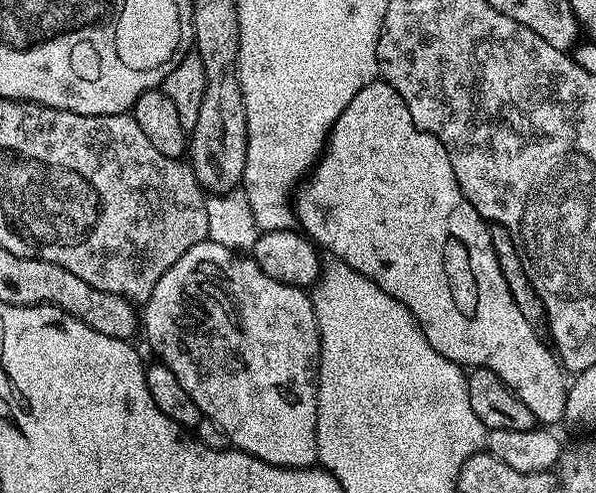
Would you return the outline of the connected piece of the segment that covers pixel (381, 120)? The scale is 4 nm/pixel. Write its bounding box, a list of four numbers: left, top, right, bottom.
[292,78,568,426]

